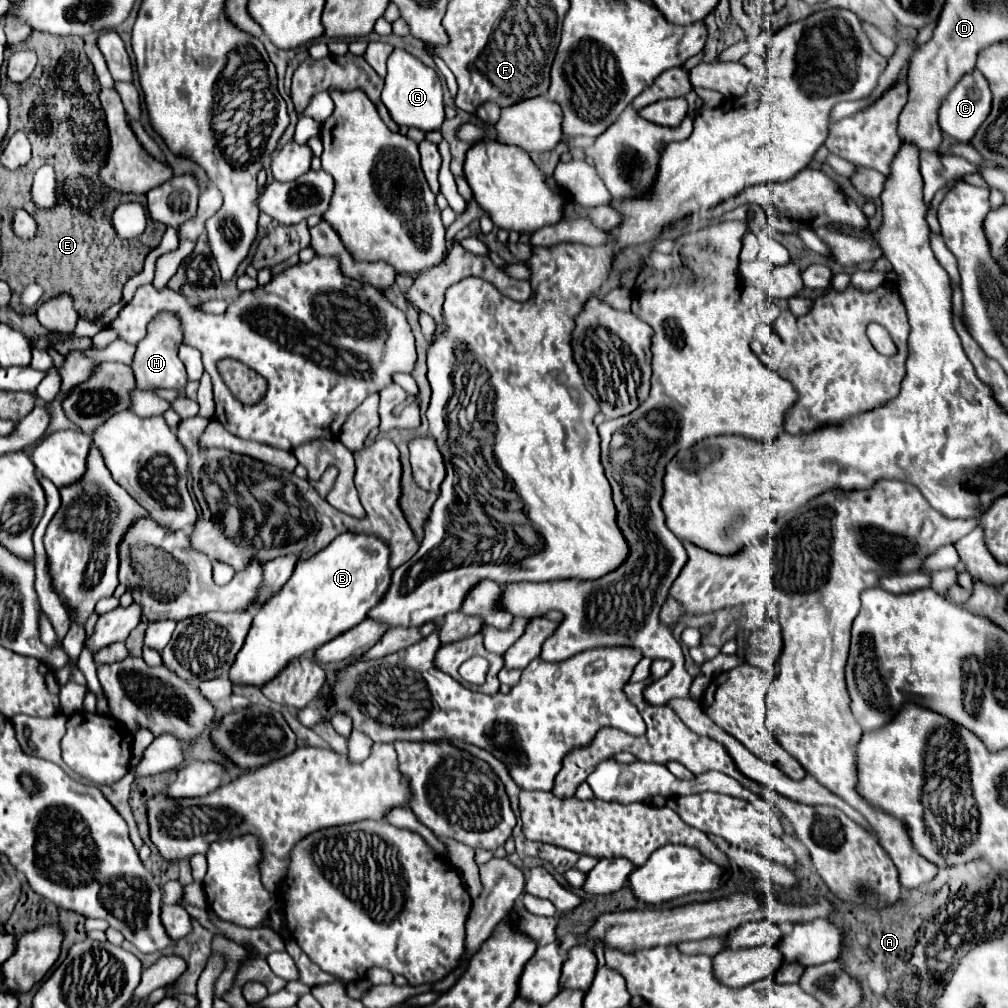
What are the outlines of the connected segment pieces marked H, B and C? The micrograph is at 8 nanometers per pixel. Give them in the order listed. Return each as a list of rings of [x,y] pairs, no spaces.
[[[160,314],[150,326],[144,340],[136,344],[136,354],[132,370],[136,376],[136,388],[146,392],[156,392],[158,388],[180,388],[186,386],[186,368],[178,358],[178,346],[182,340],[180,322],[174,314]]]
[[[340,534],[316,556],[302,560],[292,580],[260,606],[246,642],[230,668],[230,680],[252,686],[266,684],[290,660],[320,648],[366,620],[368,612],[388,592],[390,582],[390,548],[384,540],[370,534]]]
[[[970,72],[960,78],[960,82],[942,100],[938,124],[944,134],[970,142],[976,128],[986,120],[992,104],[992,94],[988,82],[980,72]]]

